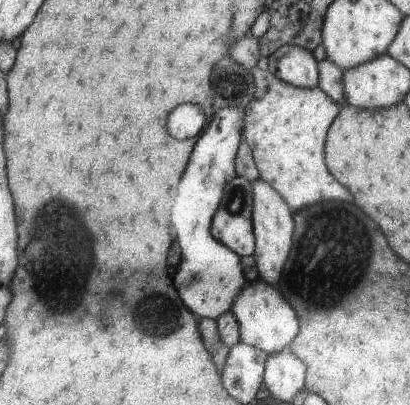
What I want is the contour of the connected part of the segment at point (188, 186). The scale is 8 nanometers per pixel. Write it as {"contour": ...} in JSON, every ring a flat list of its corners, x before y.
{"contour":[[242,107,215,109,190,152,190,160,178,182,178,194,170,212,170,224,176,232,176,242,181,252,172,282,182,304,196,318,216,320,220,313,230,311,234,297,247,281,242,274,240,257,216,242,209,229,224,185,236,175,234,159,242,141,244,115]]}

